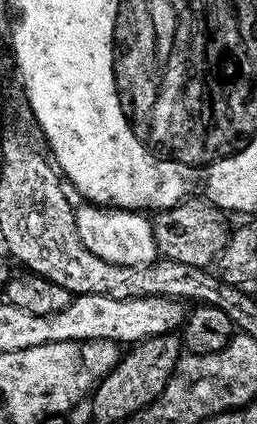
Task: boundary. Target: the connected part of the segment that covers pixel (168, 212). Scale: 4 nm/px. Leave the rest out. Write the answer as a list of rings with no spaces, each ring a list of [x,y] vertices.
[[[201,197],[182,200],[174,207],[167,207],[155,214],[152,219],[154,240],[159,256],[180,261],[184,265],[209,268],[222,254],[231,228],[226,227],[227,216],[214,204]]]

